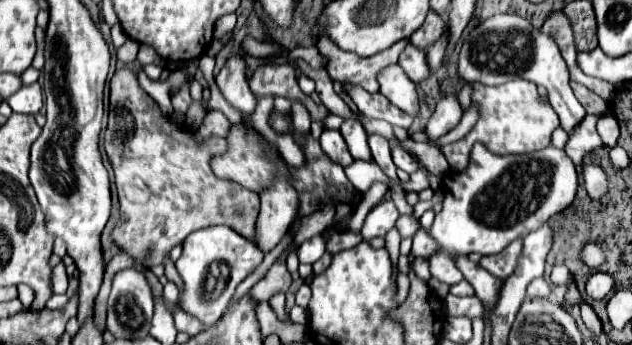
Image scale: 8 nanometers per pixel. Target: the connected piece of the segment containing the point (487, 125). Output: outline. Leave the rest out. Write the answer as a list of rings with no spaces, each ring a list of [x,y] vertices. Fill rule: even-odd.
[[[476,82],[473,89],[472,101],[476,101],[480,106],[477,124],[463,140],[441,148],[453,173],[465,170],[467,156],[475,142],[483,142],[493,154],[527,154],[547,148],[551,144],[551,132],[559,126],[559,118],[549,104],[515,100],[515,82],[507,82],[501,86],[483,86]]]

